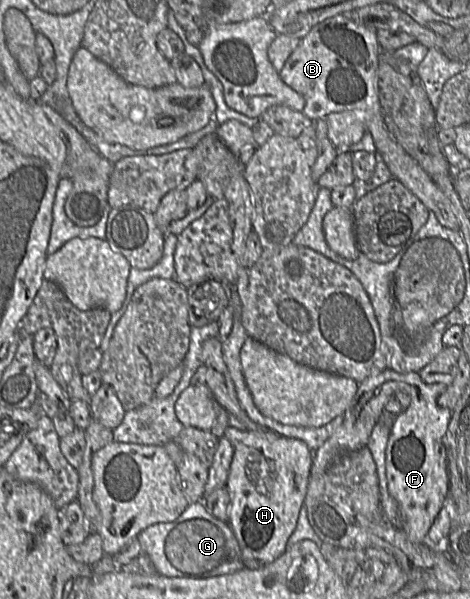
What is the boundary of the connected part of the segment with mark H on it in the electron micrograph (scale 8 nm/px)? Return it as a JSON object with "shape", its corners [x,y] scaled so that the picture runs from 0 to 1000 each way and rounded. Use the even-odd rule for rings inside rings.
{"shape":[[[485,710],[477,728],[498,746],[481,806],[491,835],[485,873],[509,907],[521,947],[557,948],[585,937],[613,913],[613,900],[630,881],[638,851],[647,845],[668,755],[643,735],[604,730],[581,720],[515,720]]]}

